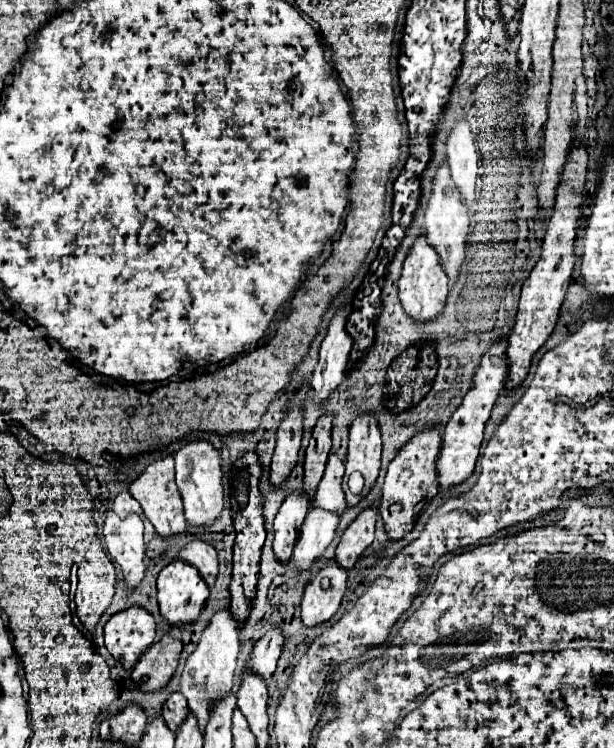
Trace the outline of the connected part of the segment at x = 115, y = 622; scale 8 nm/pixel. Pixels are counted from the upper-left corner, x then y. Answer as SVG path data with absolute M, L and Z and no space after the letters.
M139 606L111 616L105 624L105 648L125 670L137 664L139 656L155 642L155 636L153 616Z

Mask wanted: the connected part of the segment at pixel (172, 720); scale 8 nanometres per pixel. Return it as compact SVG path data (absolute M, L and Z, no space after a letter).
M181 692L171 694L171 698L163 706L163 720L165 720L167 728L171 732L177 732L187 716L189 716L189 708L185 704L185 696Z

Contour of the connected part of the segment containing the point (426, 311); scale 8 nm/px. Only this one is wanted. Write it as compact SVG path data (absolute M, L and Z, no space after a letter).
M419 236L415 246L411 248L405 264L403 264L403 274L399 280L399 298L403 304L403 310L407 316L411 316L415 322L429 322L435 320L443 308L445 308L445 298L447 298L447 276L441 268L437 252L427 246L427 238Z

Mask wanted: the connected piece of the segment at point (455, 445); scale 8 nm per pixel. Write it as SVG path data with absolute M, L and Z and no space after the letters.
M501 340L493 344L493 348L483 356L481 366L477 368L477 374L473 378L473 386L463 398L463 404L457 408L453 418L447 422L443 430L443 444L441 444L441 456L437 456L437 484L441 490L449 490L451 486L457 486L465 482L473 470L475 462L479 456L481 440L483 440L483 428L485 422L489 420L491 408L499 396L499 392L505 388L505 378L507 378L507 356L505 356L507 342Z

